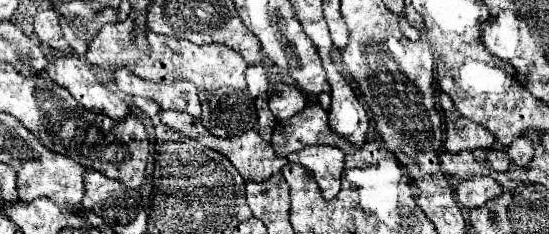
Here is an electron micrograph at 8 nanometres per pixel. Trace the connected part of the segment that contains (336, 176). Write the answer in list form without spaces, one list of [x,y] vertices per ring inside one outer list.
[[[313,145],[291,155],[293,163],[301,163],[307,169],[315,171],[319,191],[323,193],[325,201],[335,199],[341,189],[343,159],[345,159],[345,153],[331,145]]]

